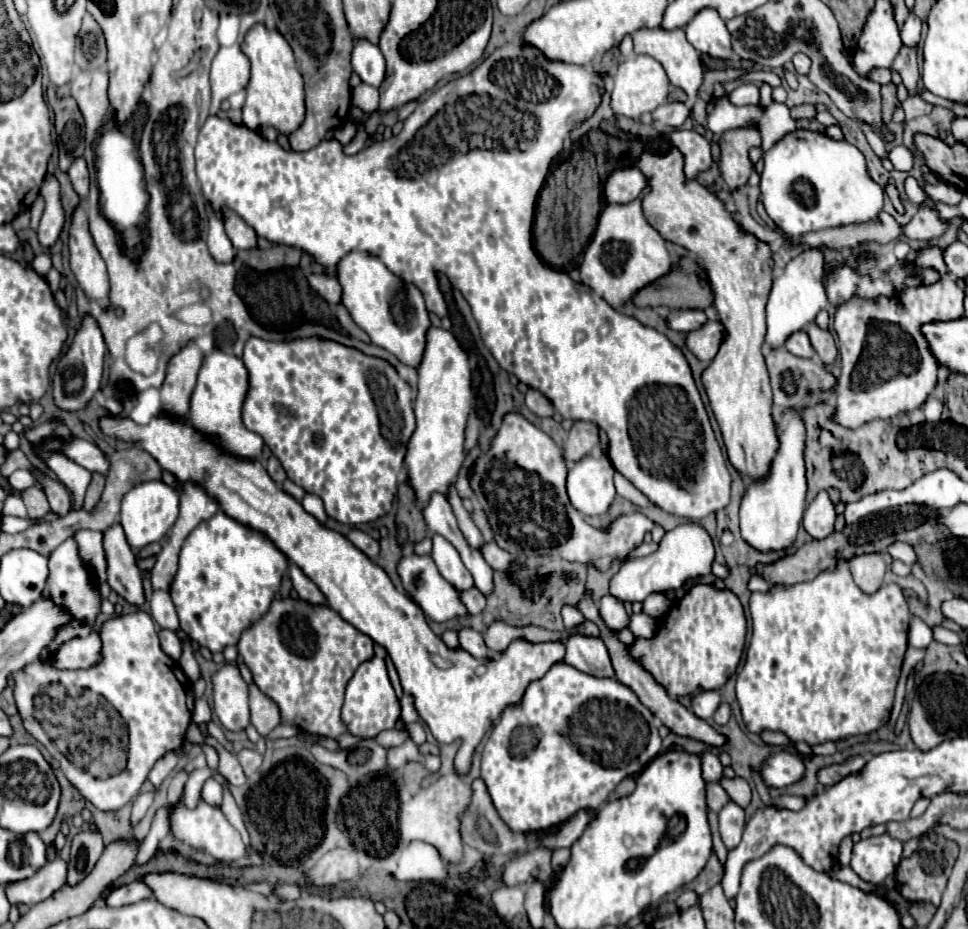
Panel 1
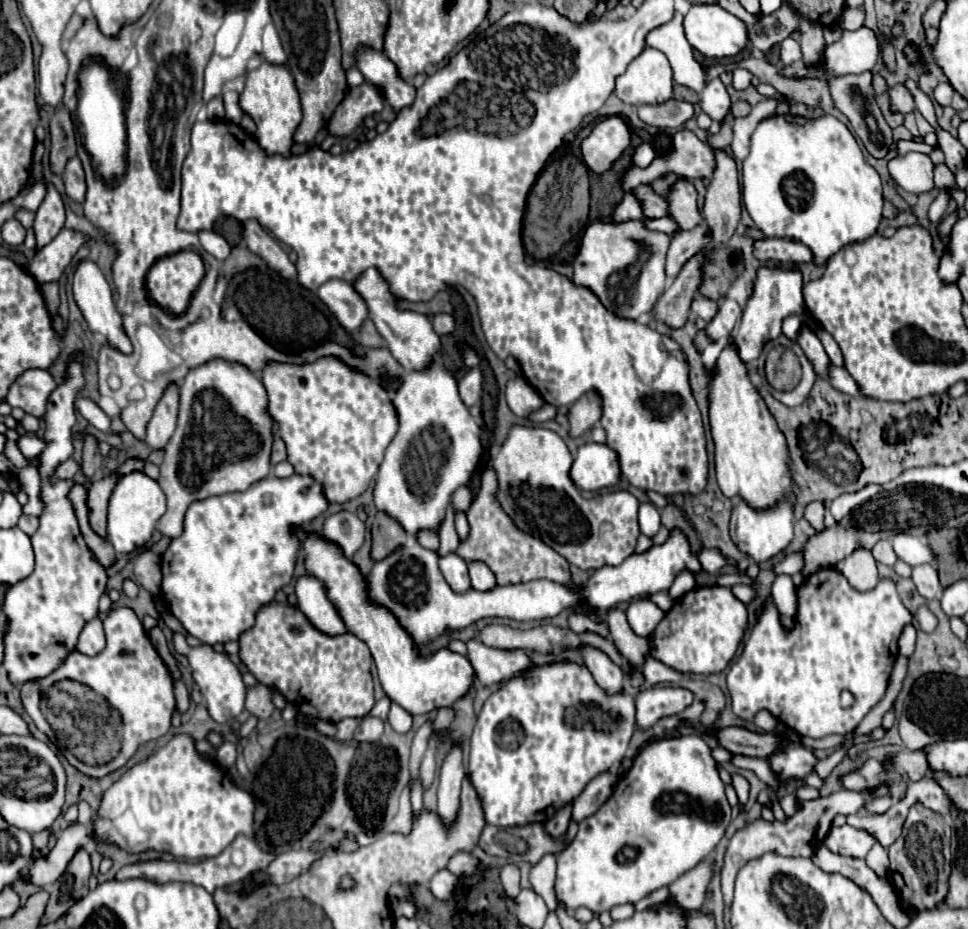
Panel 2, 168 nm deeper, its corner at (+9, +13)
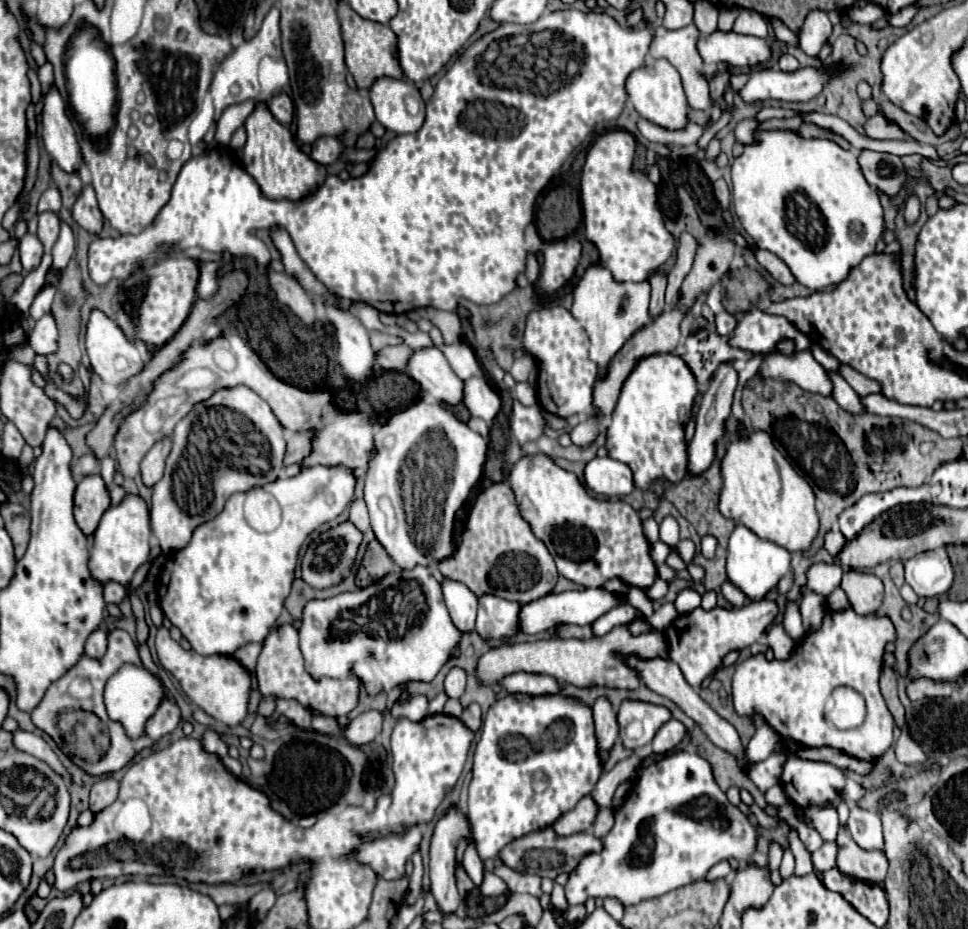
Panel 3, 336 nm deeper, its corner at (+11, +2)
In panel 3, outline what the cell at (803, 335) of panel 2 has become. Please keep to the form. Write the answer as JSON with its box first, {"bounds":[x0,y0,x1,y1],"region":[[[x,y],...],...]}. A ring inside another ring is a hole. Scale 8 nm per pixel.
{"bounds":[827,371,861,413],"region":[[[827,371],[829,381],[833,383],[833,391],[831,397],[849,413],[861,413],[861,403],[859,403],[859,395],[849,387],[849,383],[845,383],[845,379],[841,379],[841,375],[837,375],[835,371]]]}

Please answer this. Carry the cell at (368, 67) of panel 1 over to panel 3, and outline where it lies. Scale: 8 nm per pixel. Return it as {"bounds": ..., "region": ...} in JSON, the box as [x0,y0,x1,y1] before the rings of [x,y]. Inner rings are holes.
{"bounds":[369,77,425,133],"region":[[[379,77],[369,89],[369,97],[375,109],[377,121],[395,133],[413,133],[421,127],[425,119],[425,103],[421,99],[421,93],[415,83],[405,79],[393,79],[393,77]],[[409,95],[415,95],[419,111],[411,115],[405,107],[405,99]]]}

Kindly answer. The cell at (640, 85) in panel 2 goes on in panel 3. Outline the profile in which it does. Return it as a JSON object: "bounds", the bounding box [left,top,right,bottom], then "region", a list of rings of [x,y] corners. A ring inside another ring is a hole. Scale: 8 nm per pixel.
{"bounds":[625,59,687,129],"region":[[[657,59],[651,67],[639,67],[635,69],[627,83],[625,83],[625,89],[627,89],[627,95],[629,95],[629,101],[633,103],[633,107],[637,109],[637,113],[655,123],[655,125],[661,125],[661,127],[667,127],[667,129],[681,129],[685,127],[687,123],[687,99],[685,99],[685,93],[683,93],[683,87],[681,87],[681,79],[675,71],[675,67],[665,61],[665,59]]]}

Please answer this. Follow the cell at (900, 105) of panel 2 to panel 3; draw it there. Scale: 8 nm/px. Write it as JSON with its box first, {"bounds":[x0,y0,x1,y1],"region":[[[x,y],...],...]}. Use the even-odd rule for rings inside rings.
{"bounds":[865,113,907,139],"region":[[[877,113],[867,119],[865,131],[871,139],[905,139],[907,133],[891,119],[887,119],[883,113]]]}

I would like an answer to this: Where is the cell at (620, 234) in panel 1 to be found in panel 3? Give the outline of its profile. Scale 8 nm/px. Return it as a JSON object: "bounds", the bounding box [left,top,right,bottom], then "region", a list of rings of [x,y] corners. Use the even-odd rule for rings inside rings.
{"bounds":[571,261,651,373],"region":[[[601,261],[591,263],[587,271],[581,275],[579,283],[573,289],[571,313],[577,321],[587,325],[591,337],[591,355],[599,365],[599,373],[605,371],[605,363],[609,363],[609,359],[623,347],[629,335],[633,335],[637,329],[651,321],[649,301],[651,301],[649,279],[641,283],[617,281]]]}

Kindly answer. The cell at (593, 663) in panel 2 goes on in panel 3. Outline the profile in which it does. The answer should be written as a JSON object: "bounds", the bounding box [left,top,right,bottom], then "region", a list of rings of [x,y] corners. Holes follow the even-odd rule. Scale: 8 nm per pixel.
{"bounds":[593,697,619,751],"region":[[[599,697],[593,703],[593,719],[597,727],[597,739],[601,739],[601,747],[605,747],[605,751],[611,751],[613,741],[619,735],[619,723],[617,713],[607,697]]]}

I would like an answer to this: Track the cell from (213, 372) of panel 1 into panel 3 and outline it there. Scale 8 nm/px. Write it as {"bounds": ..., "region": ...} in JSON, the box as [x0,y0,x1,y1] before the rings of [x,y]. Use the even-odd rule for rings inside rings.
{"bounds":[151,385,285,555],"region":[[[237,385],[237,387],[229,387],[229,389],[219,389],[215,391],[207,401],[201,401],[201,403],[195,403],[191,413],[187,417],[183,417],[175,429],[173,429],[173,449],[167,457],[167,467],[165,467],[165,475],[153,485],[153,497],[151,497],[151,527],[153,527],[153,535],[159,539],[159,545],[163,549],[165,555],[175,555],[179,549],[183,549],[189,539],[191,539],[191,533],[197,525],[217,517],[225,505],[225,501],[229,499],[229,495],[233,493],[239,493],[239,491],[249,491],[253,487],[259,487],[259,485],[265,485],[265,483],[273,483],[279,473],[281,473],[281,467],[283,467],[283,453],[285,453],[285,437],[283,437],[283,427],[281,423],[277,421],[277,417],[273,415],[271,407],[255,393],[251,391],[249,387],[243,387],[243,385]]]}

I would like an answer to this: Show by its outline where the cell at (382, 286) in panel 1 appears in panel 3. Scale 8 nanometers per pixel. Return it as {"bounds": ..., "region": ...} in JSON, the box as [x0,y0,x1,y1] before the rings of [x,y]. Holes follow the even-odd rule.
{"bounds":[407,347,463,405],"region":[[[437,347],[411,351],[407,375],[419,383],[421,395],[429,401],[445,401],[449,405],[463,401],[463,381],[453,373]]]}

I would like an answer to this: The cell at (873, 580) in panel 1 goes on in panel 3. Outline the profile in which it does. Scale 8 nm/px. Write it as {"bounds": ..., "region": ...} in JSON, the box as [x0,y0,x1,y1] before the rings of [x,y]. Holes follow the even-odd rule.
{"bounds":[841,571,883,615],"region":[[[845,571],[841,589],[847,593],[851,607],[859,615],[875,613],[881,607],[883,599],[883,583],[879,577],[865,571]]]}

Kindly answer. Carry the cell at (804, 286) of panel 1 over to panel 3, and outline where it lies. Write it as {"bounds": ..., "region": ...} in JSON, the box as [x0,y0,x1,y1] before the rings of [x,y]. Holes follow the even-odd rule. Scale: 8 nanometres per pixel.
{"bounds":[689,363,739,475],"region":[[[721,363],[719,369],[715,371],[705,395],[701,397],[701,409],[697,413],[695,437],[689,441],[689,471],[691,473],[699,475],[701,471],[705,471],[715,457],[715,443],[725,435],[727,421],[731,417],[731,403],[733,403],[733,393],[737,387],[737,377],[739,377],[739,373],[733,369],[731,363]]]}

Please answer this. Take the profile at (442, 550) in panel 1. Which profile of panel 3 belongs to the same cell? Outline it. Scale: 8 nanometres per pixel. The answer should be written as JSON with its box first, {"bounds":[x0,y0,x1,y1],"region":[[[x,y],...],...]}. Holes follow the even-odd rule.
{"bounds":[443,579,477,633],"region":[[[443,579],[443,595],[445,595],[445,603],[455,625],[463,633],[471,631],[475,625],[475,615],[477,615],[475,593],[469,587],[465,587],[465,583],[461,581]]]}

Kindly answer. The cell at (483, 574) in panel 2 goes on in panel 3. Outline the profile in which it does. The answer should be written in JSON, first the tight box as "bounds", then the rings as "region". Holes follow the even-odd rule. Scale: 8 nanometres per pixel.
{"bounds":[477,593,519,639],"region":[[[489,593],[481,595],[477,613],[477,633],[483,639],[513,637],[517,633],[517,611],[519,603],[505,601]]]}

